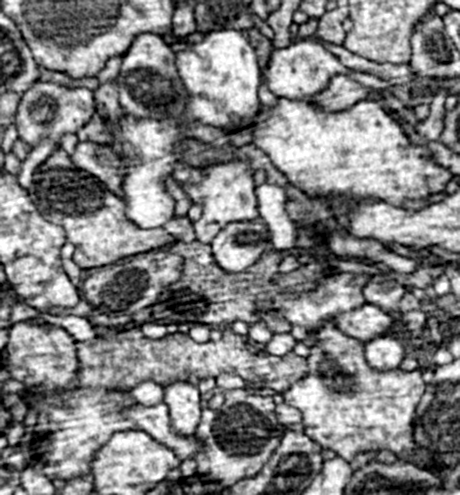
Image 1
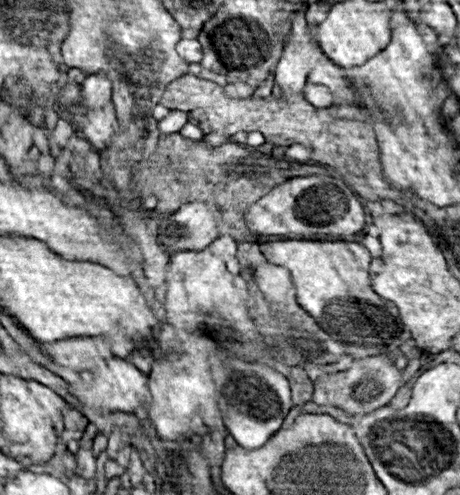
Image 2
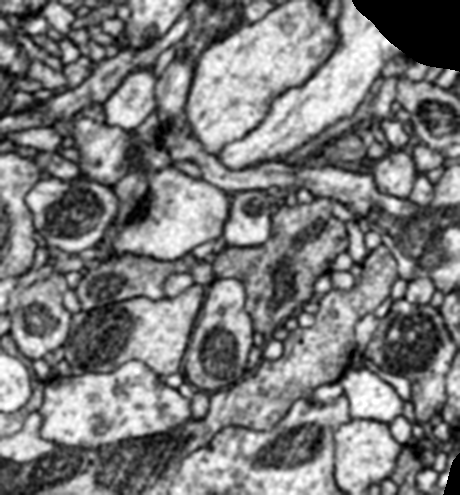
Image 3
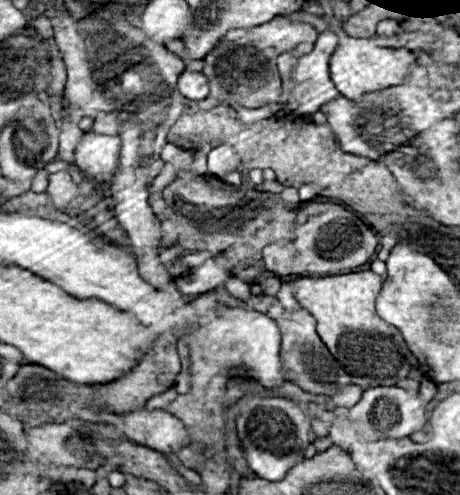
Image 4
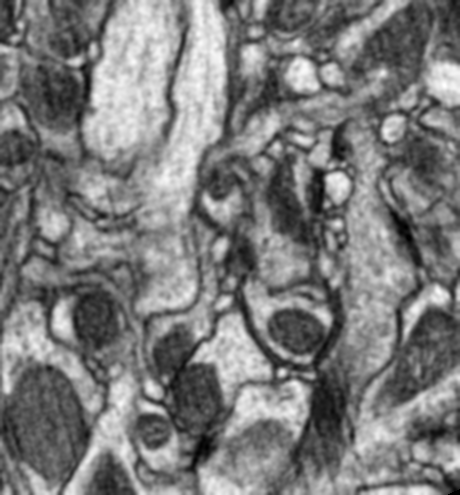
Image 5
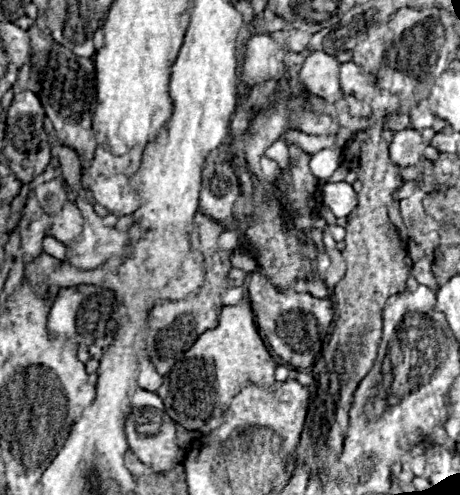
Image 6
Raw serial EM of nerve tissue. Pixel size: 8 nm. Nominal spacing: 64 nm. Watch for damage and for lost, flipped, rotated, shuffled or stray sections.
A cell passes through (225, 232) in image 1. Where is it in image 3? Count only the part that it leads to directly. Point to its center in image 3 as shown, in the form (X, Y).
(248, 222)

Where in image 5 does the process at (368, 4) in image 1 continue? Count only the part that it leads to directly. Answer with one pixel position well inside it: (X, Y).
(14, 149)

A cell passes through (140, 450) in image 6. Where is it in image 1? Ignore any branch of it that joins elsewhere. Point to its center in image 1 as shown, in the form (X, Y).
(46, 109)

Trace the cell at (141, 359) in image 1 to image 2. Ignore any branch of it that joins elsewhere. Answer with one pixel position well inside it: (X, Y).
(285, 121)

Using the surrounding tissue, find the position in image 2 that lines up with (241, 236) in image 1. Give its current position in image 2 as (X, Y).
(190, 235)

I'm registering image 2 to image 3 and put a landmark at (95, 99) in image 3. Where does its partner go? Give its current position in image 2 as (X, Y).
(139, 426)

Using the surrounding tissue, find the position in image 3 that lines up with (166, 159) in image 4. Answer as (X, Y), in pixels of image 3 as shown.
(365, 235)

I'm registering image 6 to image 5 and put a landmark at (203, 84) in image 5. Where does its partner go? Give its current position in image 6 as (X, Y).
(206, 81)

